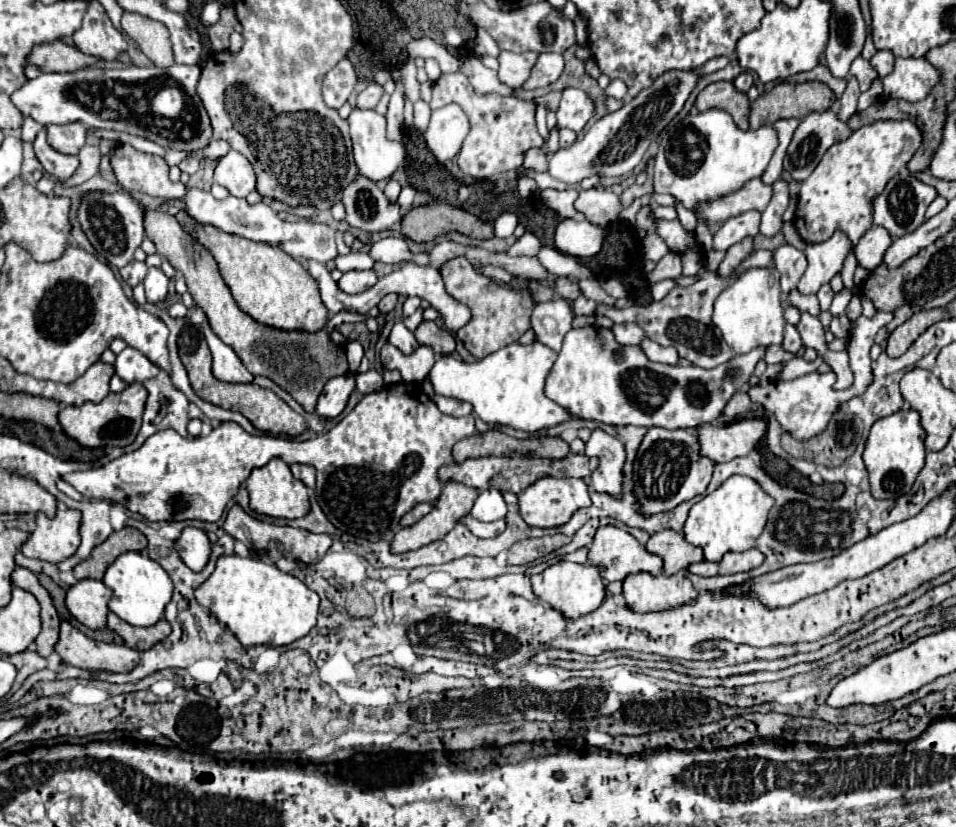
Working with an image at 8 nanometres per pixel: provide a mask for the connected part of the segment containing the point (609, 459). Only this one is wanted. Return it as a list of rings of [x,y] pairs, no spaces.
[[[596,428],[586,442],[586,456],[598,458],[598,468],[590,474],[592,488],[596,492],[606,492],[612,496],[620,496],[622,490],[622,464],[626,460],[624,444]]]

